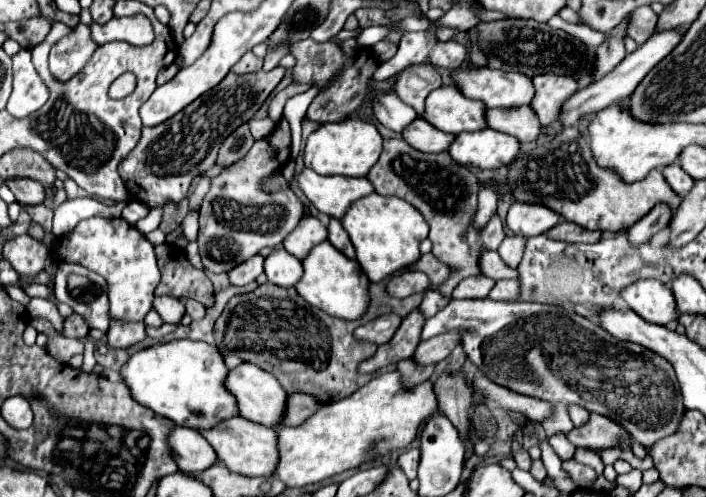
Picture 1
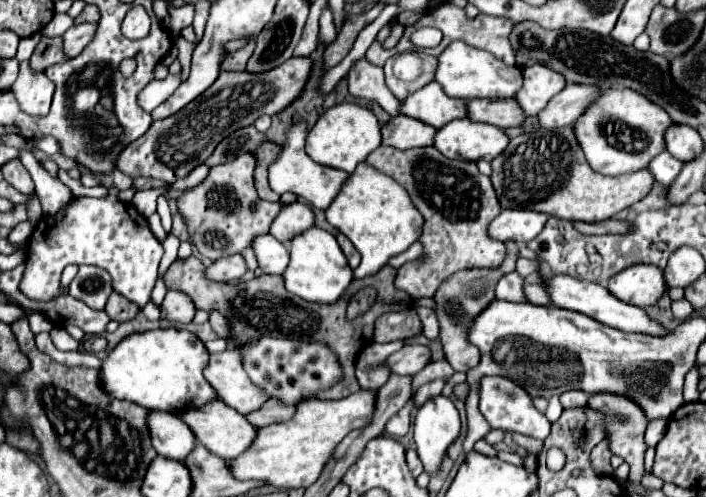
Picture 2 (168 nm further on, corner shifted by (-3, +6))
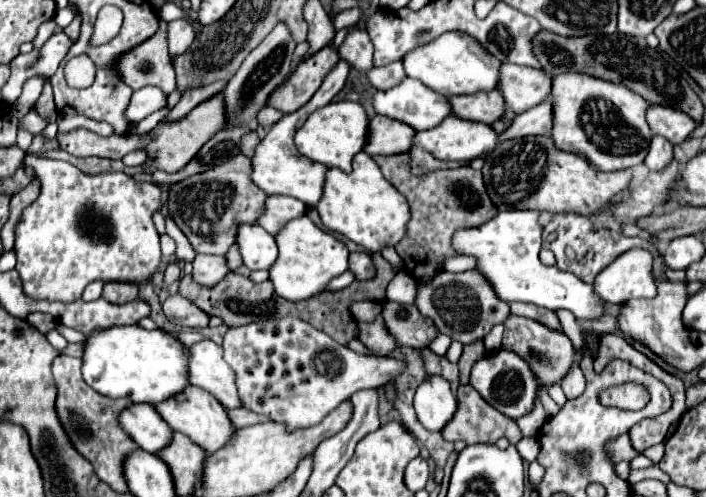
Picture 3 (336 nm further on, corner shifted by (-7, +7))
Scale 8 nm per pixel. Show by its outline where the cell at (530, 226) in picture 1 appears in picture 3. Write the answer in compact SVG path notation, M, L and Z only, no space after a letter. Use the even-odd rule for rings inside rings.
M511 210L511 212L499 212L493 220L477 226L477 228L461 228L453 234L451 246L455 254L459 256L473 256L477 260L475 270L491 284L497 298L511 304L511 302L527 302L535 306L543 306L549 310L571 310L577 320L595 320L603 314L603 302L599 302L599 296L591 292L591 286L579 280L575 274L561 272L557 266L543 266L539 260L541 250L541 226L539 226L539 214L529 210Z

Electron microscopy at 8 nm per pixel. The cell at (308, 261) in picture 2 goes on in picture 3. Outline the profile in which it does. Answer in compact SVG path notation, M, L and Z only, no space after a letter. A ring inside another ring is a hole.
M299 216L287 222L275 234L275 242L279 256L269 268L269 280L275 286L275 294L285 300L307 300L309 296L323 292L331 278L343 274L349 268L347 246L333 238L329 232L317 228L309 216Z

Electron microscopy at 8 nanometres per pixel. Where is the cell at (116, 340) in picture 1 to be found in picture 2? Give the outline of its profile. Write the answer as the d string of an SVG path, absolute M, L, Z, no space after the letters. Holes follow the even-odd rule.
M111 293L109 301L107 301L107 307L105 307L105 313L115 321L125 323L139 313L139 307L131 305L131 301L127 301L125 297L119 297L119 293Z

